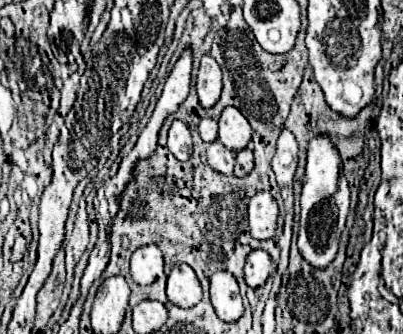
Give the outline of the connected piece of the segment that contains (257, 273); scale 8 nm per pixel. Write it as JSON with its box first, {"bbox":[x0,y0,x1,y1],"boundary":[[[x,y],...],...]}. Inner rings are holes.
{"bbox":[244,249,272,287],"boundary":[[[262,249],[250,251],[250,255],[246,257],[246,265],[244,265],[246,285],[248,287],[264,285],[270,275],[270,265],[272,265],[272,259],[266,251],[262,251]]]}

